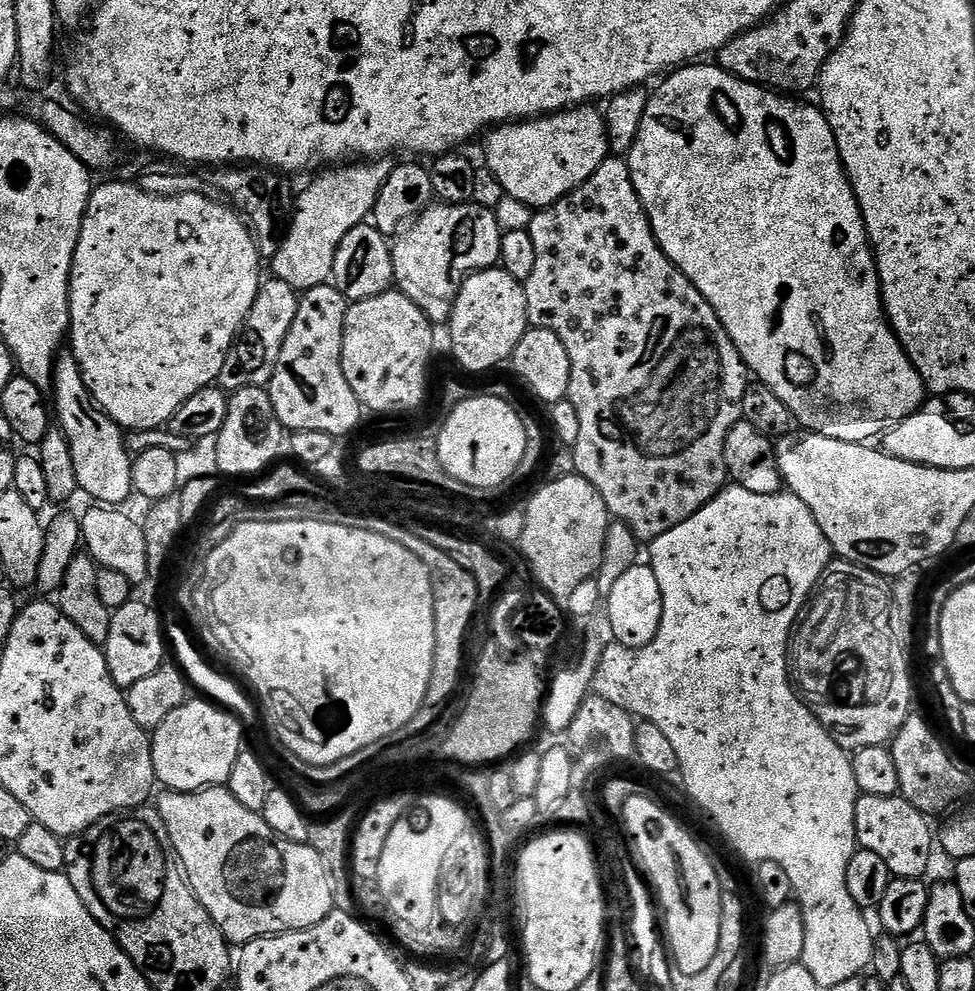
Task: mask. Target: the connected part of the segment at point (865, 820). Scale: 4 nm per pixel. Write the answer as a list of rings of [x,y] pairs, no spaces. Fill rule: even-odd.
[[[861,794],[856,799],[856,809],[854,810],[854,826],[856,827],[856,843],[861,849],[870,854],[878,854],[878,858],[882,858],[882,862],[886,862],[886,866],[892,871],[893,877],[897,880],[919,880],[927,877],[928,867],[932,864],[932,848],[934,852],[934,828],[931,828],[929,817],[920,812],[914,806],[910,806],[910,802],[906,802],[903,796],[897,794],[894,796],[865,796]]]

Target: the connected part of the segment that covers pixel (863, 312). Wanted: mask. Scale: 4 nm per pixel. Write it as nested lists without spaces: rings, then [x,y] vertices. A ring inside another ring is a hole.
[[[708,62],[681,66],[659,81],[660,89],[649,95],[638,138],[626,157],[634,190],[638,190],[638,198],[644,213],[648,215],[652,233],[656,235],[660,249],[667,254],[670,262],[674,262],[678,271],[700,291],[702,298],[710,302],[714,314],[718,314],[726,334],[730,334],[740,357],[747,364],[749,373],[759,383],[770,386],[770,390],[774,390],[774,394],[778,394],[778,398],[790,406],[793,421],[801,429],[817,432],[838,442],[867,444],[875,441],[875,436],[876,439],[883,437],[888,429],[910,418],[910,414],[920,409],[926,400],[926,389],[924,379],[912,365],[908,351],[900,345],[900,339],[884,312],[876,257],[872,245],[868,243],[868,232],[864,228],[864,219],[852,183],[848,181],[844,163],[840,161],[834,130],[830,130],[830,122],[815,103],[803,104],[800,101],[803,99],[777,94],[759,84],[739,80],[715,63],[704,63]]]

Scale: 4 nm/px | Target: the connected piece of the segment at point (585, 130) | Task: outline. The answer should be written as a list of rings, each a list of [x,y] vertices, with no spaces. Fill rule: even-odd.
[[[596,106],[566,108],[550,116],[501,124],[491,129],[483,140],[483,163],[502,182],[507,195],[526,202],[534,210],[557,204],[566,194],[582,186],[610,156],[604,113]]]

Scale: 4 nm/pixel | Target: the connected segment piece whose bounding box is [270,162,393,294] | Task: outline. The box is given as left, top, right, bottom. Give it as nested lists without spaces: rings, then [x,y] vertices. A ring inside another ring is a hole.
[[[352,162],[347,166],[332,166],[305,186],[304,193],[295,197],[294,211],[283,233],[280,249],[270,261],[271,275],[275,279],[286,282],[298,294],[331,281],[334,258],[338,246],[342,246],[342,238],[346,238],[354,226],[371,217],[374,202],[378,202],[378,190],[382,190],[390,178],[393,165],[384,163],[388,162]]]

